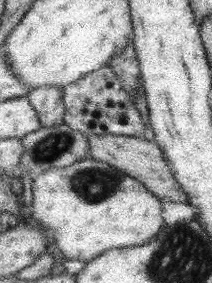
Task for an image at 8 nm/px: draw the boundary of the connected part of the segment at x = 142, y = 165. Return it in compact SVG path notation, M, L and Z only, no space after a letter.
M87 135L89 142L89 158L100 160L125 172L146 185L150 192L160 199L174 202L189 202L189 195L174 176L173 168L165 159L165 153L155 140L148 141L138 136Z

